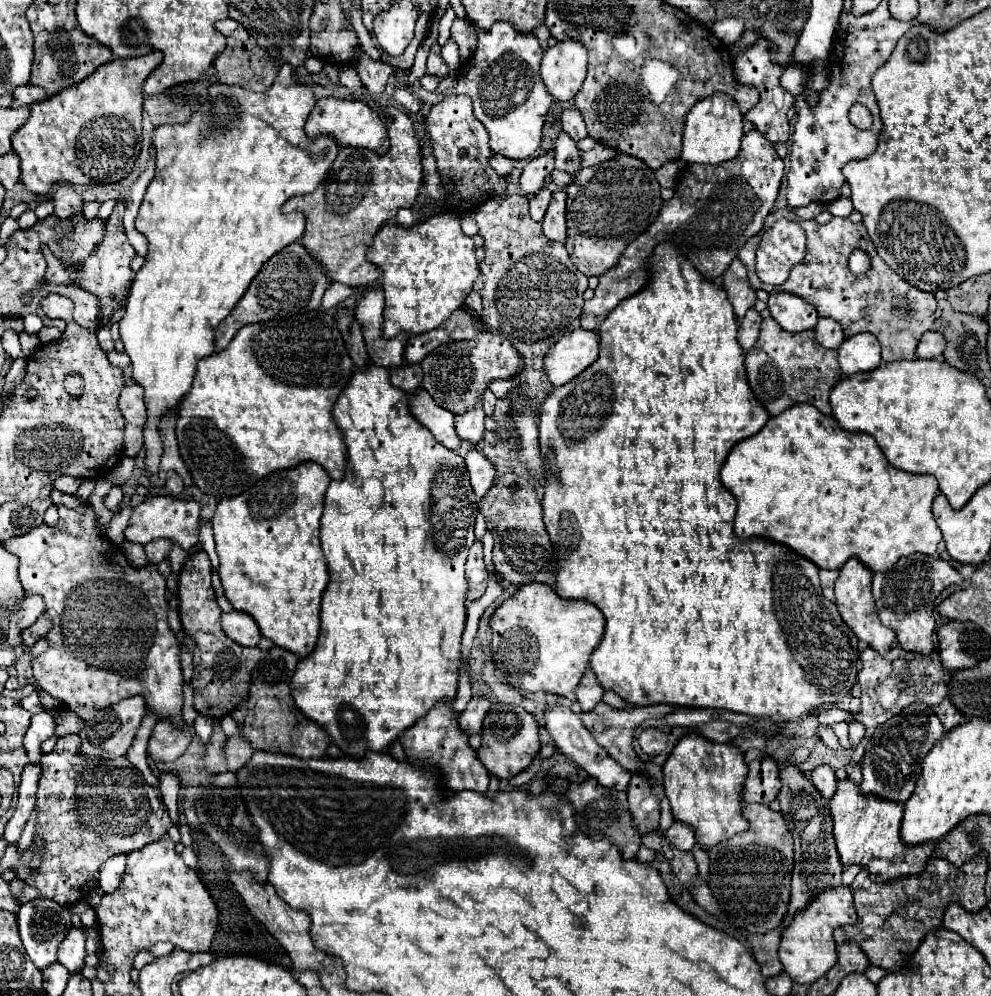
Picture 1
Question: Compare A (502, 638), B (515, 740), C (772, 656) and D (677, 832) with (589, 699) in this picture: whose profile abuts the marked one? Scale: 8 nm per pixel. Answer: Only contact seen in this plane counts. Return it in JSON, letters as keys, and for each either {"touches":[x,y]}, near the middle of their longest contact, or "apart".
{"A":{"touches":[579,681]},"B":"apart","C":{"touches":[596,677]},"D":"apart"}

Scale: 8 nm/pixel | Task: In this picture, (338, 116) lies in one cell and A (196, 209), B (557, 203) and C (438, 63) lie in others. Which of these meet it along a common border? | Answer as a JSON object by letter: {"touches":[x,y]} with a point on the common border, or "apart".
{"A":{"touches":[318,134]},"B":"apart","C":"apart"}

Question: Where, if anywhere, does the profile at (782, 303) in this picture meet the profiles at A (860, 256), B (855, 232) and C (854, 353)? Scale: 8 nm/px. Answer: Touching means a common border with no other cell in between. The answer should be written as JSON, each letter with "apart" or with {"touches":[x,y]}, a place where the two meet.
{"A":"apart","B":{"touches":[801,298]},"C":"apart"}

